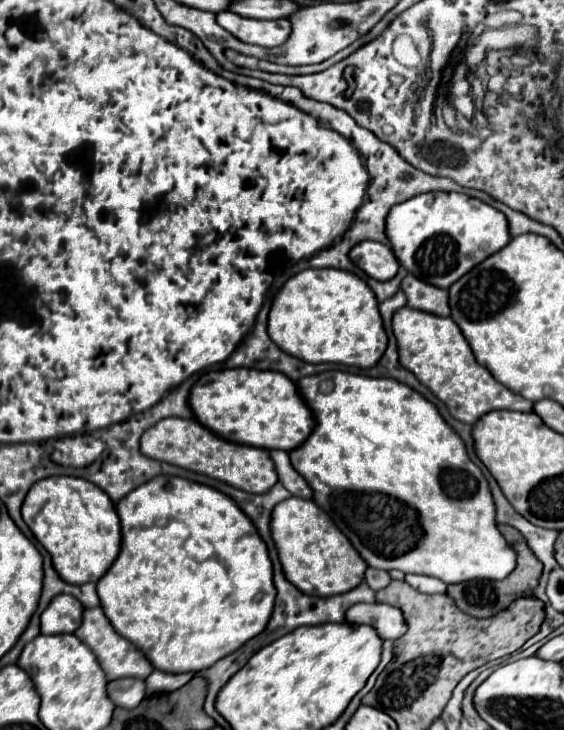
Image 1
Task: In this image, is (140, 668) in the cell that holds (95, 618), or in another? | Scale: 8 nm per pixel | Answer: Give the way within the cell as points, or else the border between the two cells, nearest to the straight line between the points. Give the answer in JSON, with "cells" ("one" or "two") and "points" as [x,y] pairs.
{"cells":"one","points":[[104,642],[113,664],[133,671]]}

